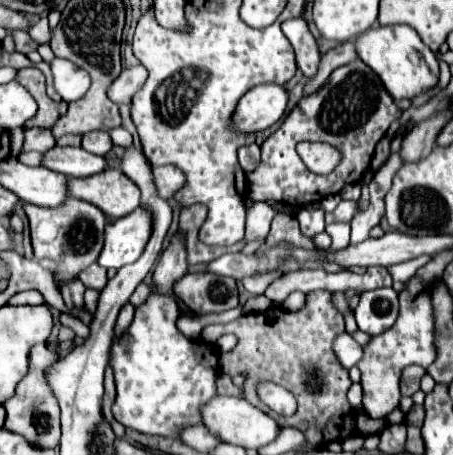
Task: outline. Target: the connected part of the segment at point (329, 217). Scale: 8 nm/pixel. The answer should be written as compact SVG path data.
M342 200L342 202L336 206L334 212L328 212L328 214L326 214L326 224L330 224L330 222L348 222L348 220L352 220L354 212L356 212L356 202Z

